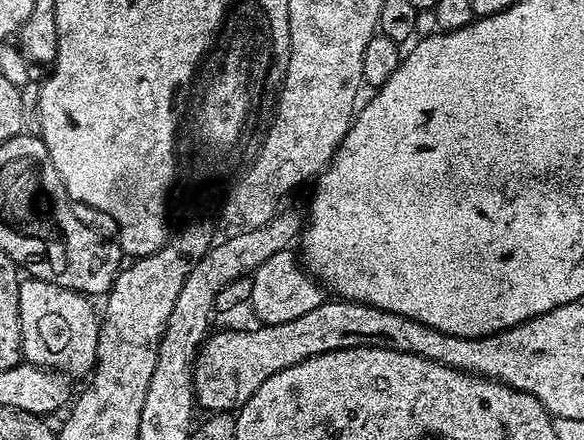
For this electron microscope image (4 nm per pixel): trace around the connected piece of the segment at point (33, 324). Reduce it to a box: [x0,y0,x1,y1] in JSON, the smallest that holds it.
[19,277,99,376]

